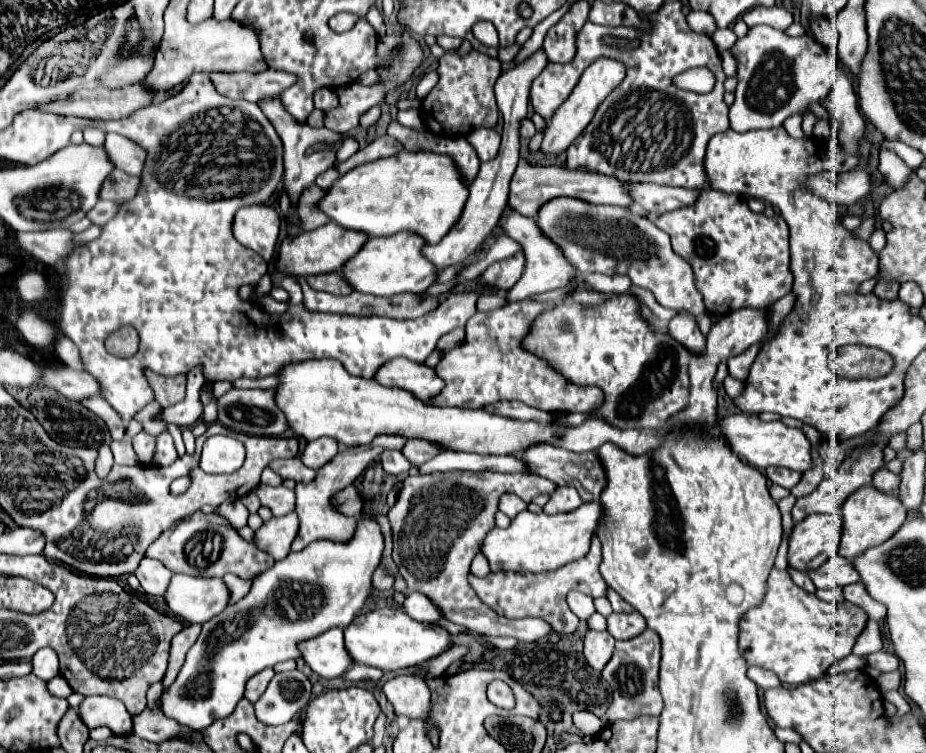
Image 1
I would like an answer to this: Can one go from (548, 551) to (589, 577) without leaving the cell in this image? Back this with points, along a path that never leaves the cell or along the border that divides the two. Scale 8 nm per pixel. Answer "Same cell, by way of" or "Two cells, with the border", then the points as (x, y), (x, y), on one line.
Two cells, with the border (544, 572), (558, 570), (565, 566), (565, 564), (570, 564), (575, 562), (575, 560), (579, 560), (579, 558), (583, 558), (587, 553)

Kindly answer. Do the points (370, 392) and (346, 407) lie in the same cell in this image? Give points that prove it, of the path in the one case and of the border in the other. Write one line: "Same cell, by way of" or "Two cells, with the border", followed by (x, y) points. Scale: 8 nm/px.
Same cell, by way of (348, 404)

